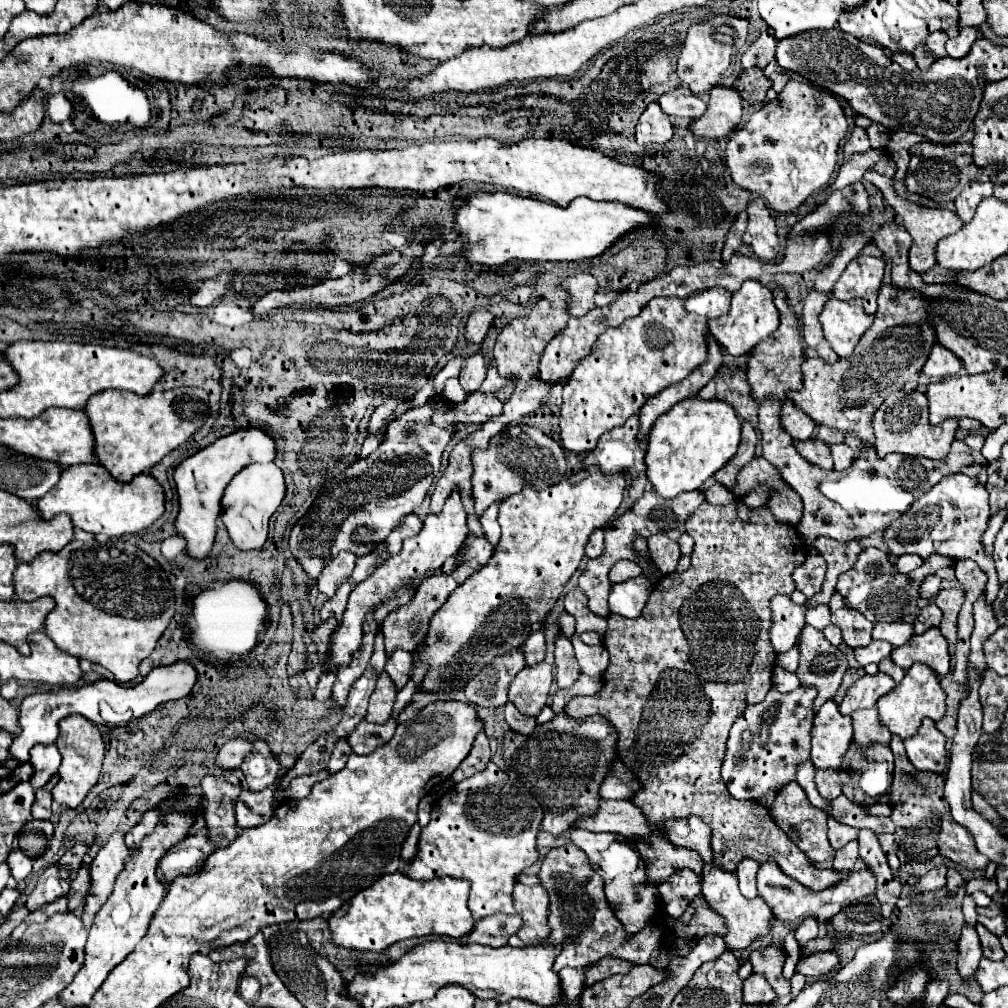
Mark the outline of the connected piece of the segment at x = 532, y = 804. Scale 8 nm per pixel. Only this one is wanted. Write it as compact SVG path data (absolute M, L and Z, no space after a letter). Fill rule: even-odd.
M492 761L482 773L476 773L442 795L432 807L432 821L422 829L418 855L414 861L408 863L406 875L412 879L434 879L434 877L454 877L454 879L468 879L472 883L468 909L474 913L476 919L484 919L488 915L506 913L516 915L512 905L512 889L518 881L518 875L538 861L536 849L536 835L542 823L542 805L532 795L532 791L522 785L516 777L512 779L510 773L496 767Z

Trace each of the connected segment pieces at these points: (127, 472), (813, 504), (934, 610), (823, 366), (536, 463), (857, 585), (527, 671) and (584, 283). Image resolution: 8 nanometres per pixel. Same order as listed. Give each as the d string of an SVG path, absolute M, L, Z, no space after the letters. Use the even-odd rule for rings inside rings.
M178 387L178 389L154 389L150 395L136 395L128 391L102 391L96 393L88 405L84 407L90 417L90 425L96 437L96 455L100 465L106 467L116 481L128 483L132 477L140 473L148 473L164 455L178 449L190 435L194 435L208 419L208 393L194 387Z
M768 397L764 403L760 403L760 433L782 435L782 443L762 443L762 457L774 469L778 469L780 477L788 485L792 485L792 489L802 497L804 517L798 523L798 533L806 543L812 543L820 535L836 539L840 543L850 543L854 539L882 533L916 501L916 495L924 495L948 473L964 471L972 477L978 477L978 481L982 483L986 481L986 463L978 463L978 459L974 459L974 451L968 449L962 441L954 441L948 457L942 461L928 461L924 457L904 457L900 453L878 457L872 445L864 445L860 449L860 457L852 463L852 467L842 472L816 469L816 465L800 457L792 437L784 433L784 427L780 425L780 405L782 401L776 397ZM916 489L920 489L920 493Z
M934 603L924 605L920 609L916 621L914 621L914 633L920 635L920 633L924 633L930 627L938 627L940 625L940 619L942 619L942 611L938 609L938 605L934 605Z
M894 285L882 287L882 289L880 289L880 293L878 293L878 313L876 313L876 319L874 319L872 327L864 333L864 337L860 339L860 343L856 345L856 349L854 349L854 353L852 353L852 357L850 357L850 359L838 359L834 365L826 363L826 361L824 361L824 359L820 359L820 357L808 357L808 359L804 361L804 365L802 365L802 373L804 373L804 389L802 389L802 391L798 391L798 393L788 393L788 397L794 401L794 405L796 405L796 407L800 407L800 409L802 409L808 417L812 417L818 425L828 425L828 427L840 429L840 431L844 431L844 433L848 433L848 435L854 435L854 437L862 439L862 443L874 443L872 417L874 417L876 409L884 403L884 399L886 399L890 393L900 391L900 389L904 387L904 383L906 383L914 373L922 371L922 367L924 367L924 363L926 363L926 359L928 359L930 349L938 343L938 341L936 341L936 335L934 335L934 329L932 329L932 323L928 321L928 307L926 307L926 299L930 299L930 297L926 297L924 293L916 293L914 289L896 289Z
M514 425L514 429L502 431L490 441L488 449L476 449L472 461L472 497L476 517L482 517L492 503L520 493L526 485L532 489L546 489L562 481L566 475L566 455L560 443L544 435L540 429L528 425Z
M868 547L860 553L856 565L842 573L838 579L838 593L844 597L846 605L860 611L868 621L878 623L894 623L904 619L906 615L912 615L918 609L920 601L920 585L926 575L934 575L938 569L948 567L948 557L928 557L924 565L912 573L896 573L894 559L890 559L888 553Z
M546 661L536 663L534 667L524 667L514 677L508 699L516 705L520 713L536 717L548 701L552 679L552 665L548 665Z
M576 275L568 277L562 283L562 289L572 295L572 301L568 303L568 313L572 317L582 317L590 309L594 309L594 295L598 291L596 279L590 279L590 275Z

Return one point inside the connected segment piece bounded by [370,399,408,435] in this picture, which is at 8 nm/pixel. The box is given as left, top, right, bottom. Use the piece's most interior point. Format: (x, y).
(387, 407)

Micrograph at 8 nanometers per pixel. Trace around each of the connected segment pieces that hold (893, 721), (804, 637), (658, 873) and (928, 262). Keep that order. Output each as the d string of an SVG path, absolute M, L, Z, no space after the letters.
M916 663L906 671L906 677L892 689L892 693L884 695L878 703L876 709L880 713L882 723L896 735L900 735L902 739L912 737L916 733L916 729L920 727L924 717L930 717L934 721L942 719L946 713L946 693L940 687L940 679L938 675L928 669L928 665Z
M806 625L800 635L800 665L796 677L802 687L816 687L818 695L814 701L814 715L820 705L834 697L838 691L848 661L838 647L830 645L826 637L814 627Z
M648 835L648 837L642 837L640 841L636 841L634 847L642 851L642 859L648 865L648 869L646 869L648 881L652 881L652 883L662 883L684 867L702 875L700 855L696 851L676 847L676 845L668 843L664 837Z
M868 169L868 171L864 173L864 179L866 179L866 181L868 181L868 173L874 173L874 175L872 175L872 183L880 183L880 185L882 185L880 191L884 193L886 201L890 203L890 207L892 207L896 213L902 215L904 227L906 227L906 231L908 231L908 233L912 235L912 239L914 239L914 243L912 243L912 247L910 247L910 267L912 267L914 271L918 271L918 273L928 271L930 267L936 265L936 245L938 245L938 241L944 239L944 237L948 237L948 235L952 235L952 233L956 233L964 223L960 221L960 217L958 217L954 211L948 211L948 209L930 209L930 207L922 207L922 205L916 205L916 203L912 203L912 201L906 201L906 199L898 197L896 191L892 189L892 179L886 179L884 175L878 175L878 173L872 171L872 169Z

